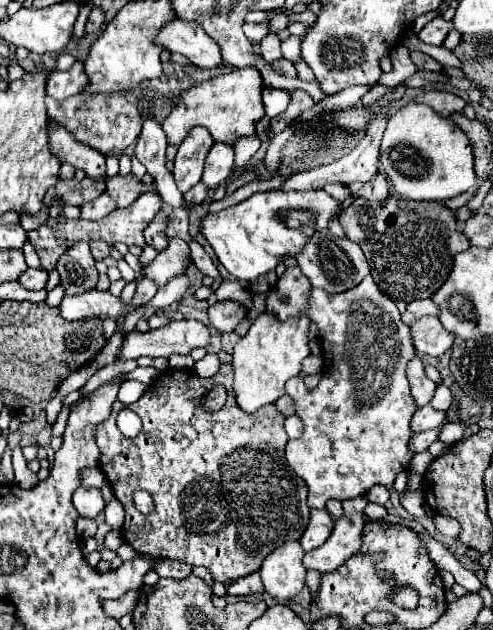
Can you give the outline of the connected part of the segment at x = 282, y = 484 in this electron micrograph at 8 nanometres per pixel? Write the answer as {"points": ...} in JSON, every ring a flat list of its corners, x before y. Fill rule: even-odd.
{"points":[[220,364,220,370,212,378,200,378,194,370,176,370,176,368,166,370,166,372,162,372,154,378,154,382,148,386,148,390,142,394,142,398,138,402,128,406,132,412,136,412,142,418,142,430,136,438,122,436,116,422,106,420,106,422,98,424,98,428,96,428,96,444,100,448,100,470,106,474,108,484,114,490,114,496,122,502,122,506,126,510,126,520,124,520,124,526,122,526,124,540,138,554,148,554,148,556,154,556,154,558,180,560,180,562,186,562,190,566,204,566,212,574,212,578,222,582,222,584,226,584,226,580,242,578,242,576,248,576,248,574,256,572,260,568,264,556,268,556,272,550,276,550,278,546,282,546,288,540,298,540,302,536,302,532,306,530,306,524,308,524,308,518,310,518,310,508,306,504,306,494,308,494,306,482,298,474,294,474,294,470,286,464,286,458,284,458,284,446,288,442,288,434,284,430,282,412,278,412,278,408,274,404,266,404,254,414,242,412,236,398,234,398,234,392,232,392,232,376,234,376,232,372,234,372,232,364],[214,384,222,384,226,388,228,402,222,406,220,412,210,414,210,412,204,410,202,402,204,402,204,396,208,394,208,390],[136,490,146,490,152,496,152,500,154,500,154,512,152,514,142,514,140,510,136,510,136,506,134,506,134,492]]}

